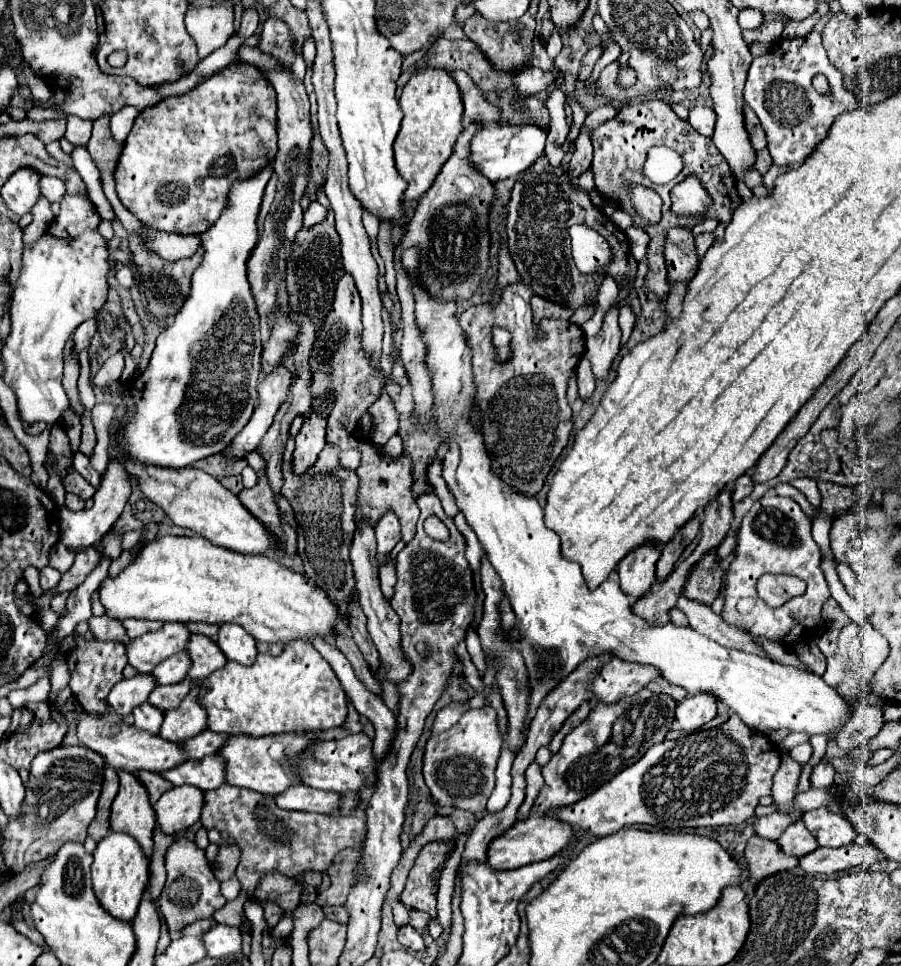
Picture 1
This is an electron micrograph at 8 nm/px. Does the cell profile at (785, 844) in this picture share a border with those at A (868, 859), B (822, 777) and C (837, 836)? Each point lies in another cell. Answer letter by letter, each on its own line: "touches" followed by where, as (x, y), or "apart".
A: touches (809, 853)
B: apart
C: touches (809, 832)

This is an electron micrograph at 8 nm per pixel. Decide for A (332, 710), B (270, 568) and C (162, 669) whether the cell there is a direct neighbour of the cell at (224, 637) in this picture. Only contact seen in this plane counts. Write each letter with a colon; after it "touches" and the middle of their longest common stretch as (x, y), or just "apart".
A: touches (244, 664)
B: touches (240, 626)
C: apart

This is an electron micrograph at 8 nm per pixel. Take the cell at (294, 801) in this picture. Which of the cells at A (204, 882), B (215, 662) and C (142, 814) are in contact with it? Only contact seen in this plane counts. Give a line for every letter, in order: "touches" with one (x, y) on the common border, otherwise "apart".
A: apart
B: apart
C: apart

